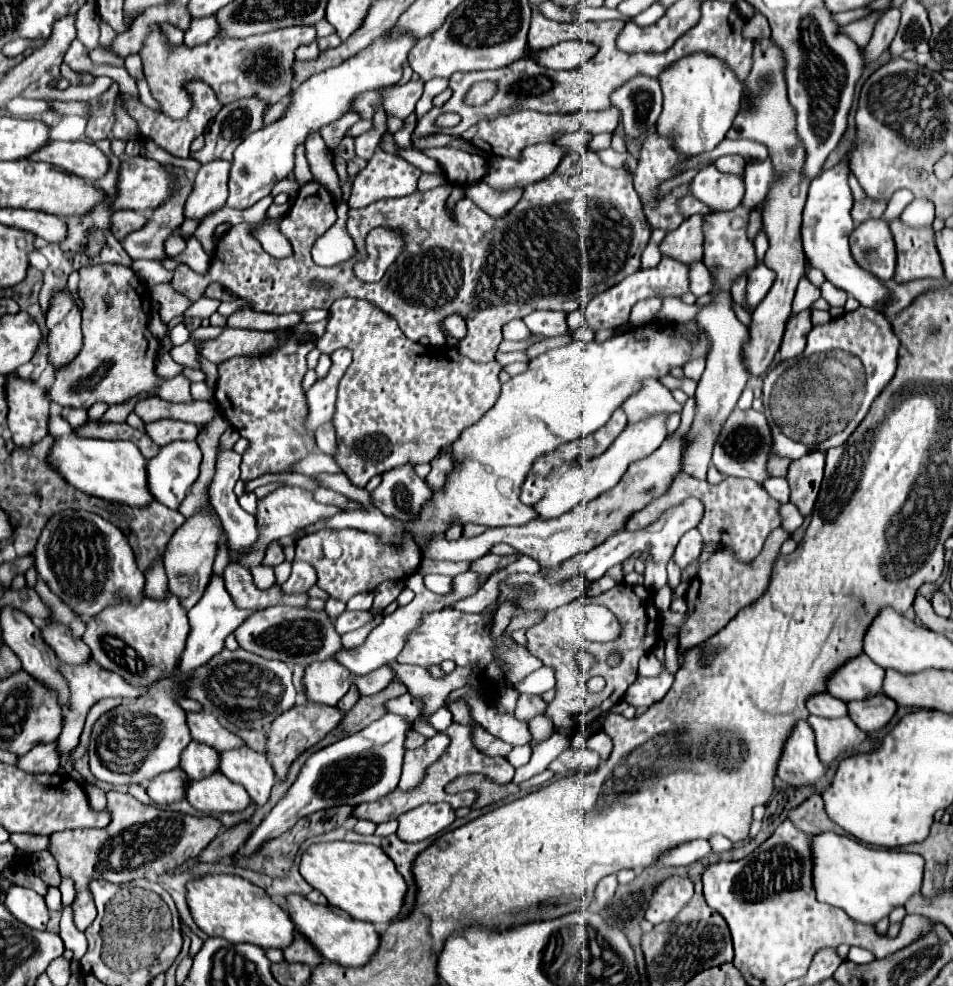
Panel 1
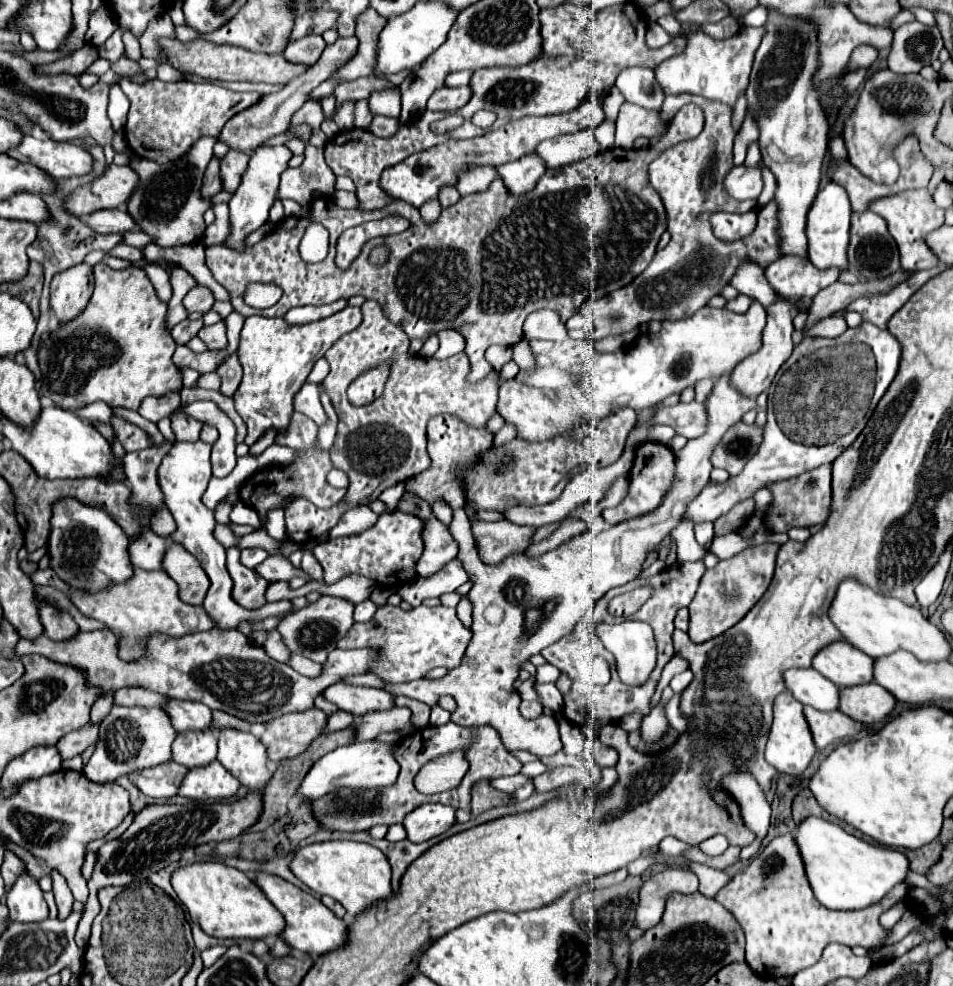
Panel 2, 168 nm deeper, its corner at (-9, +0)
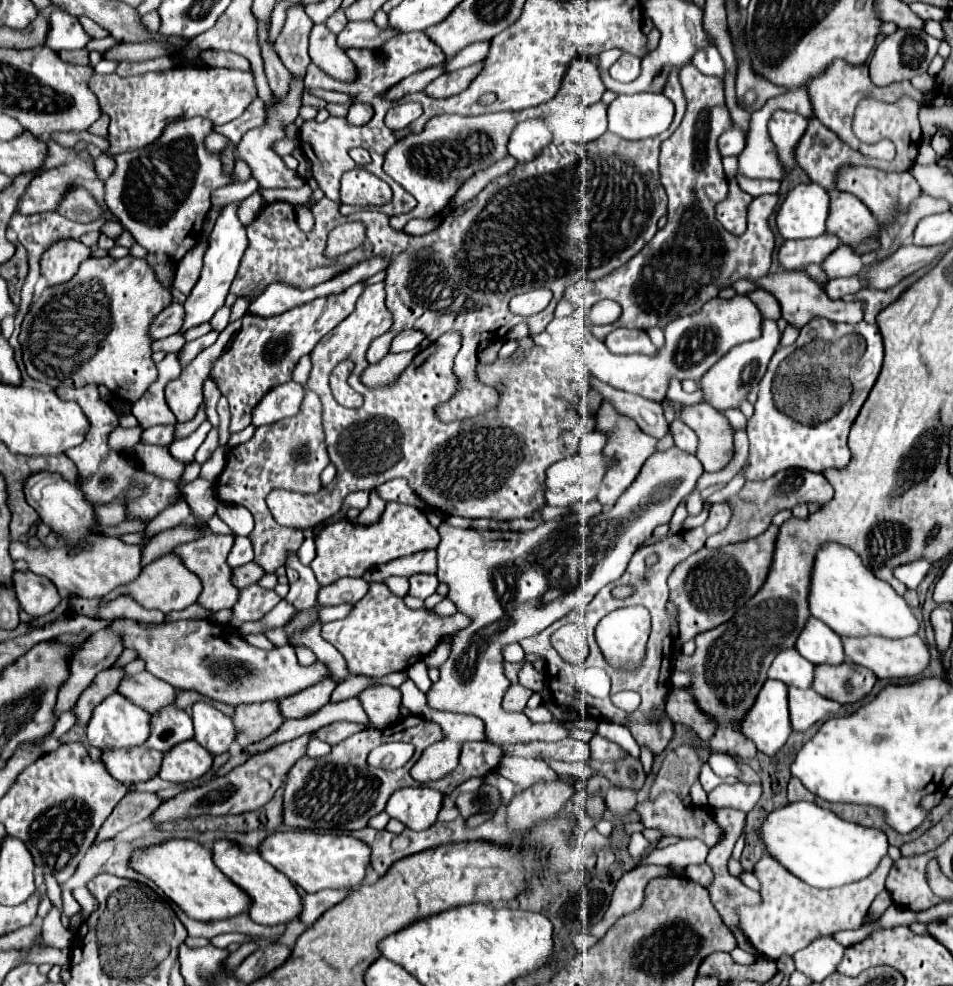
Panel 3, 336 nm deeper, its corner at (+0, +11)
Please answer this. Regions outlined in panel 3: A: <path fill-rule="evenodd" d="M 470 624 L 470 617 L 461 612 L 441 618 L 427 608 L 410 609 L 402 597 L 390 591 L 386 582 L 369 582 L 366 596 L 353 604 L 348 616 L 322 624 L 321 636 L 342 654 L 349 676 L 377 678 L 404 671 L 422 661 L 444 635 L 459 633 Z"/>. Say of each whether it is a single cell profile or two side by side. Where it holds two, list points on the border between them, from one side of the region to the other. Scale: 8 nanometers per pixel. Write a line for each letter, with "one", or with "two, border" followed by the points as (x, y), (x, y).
A: one

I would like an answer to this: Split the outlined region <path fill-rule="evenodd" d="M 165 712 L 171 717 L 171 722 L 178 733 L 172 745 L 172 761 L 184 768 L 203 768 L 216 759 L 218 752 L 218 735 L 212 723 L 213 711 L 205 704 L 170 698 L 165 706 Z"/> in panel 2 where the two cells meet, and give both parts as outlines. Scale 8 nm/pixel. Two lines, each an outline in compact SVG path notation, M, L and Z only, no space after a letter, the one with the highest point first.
M170 698L164 709L177 733L215 730L213 711L205 704Z
M217 730L181 732L172 745L172 761L184 768L203 768L216 759Z

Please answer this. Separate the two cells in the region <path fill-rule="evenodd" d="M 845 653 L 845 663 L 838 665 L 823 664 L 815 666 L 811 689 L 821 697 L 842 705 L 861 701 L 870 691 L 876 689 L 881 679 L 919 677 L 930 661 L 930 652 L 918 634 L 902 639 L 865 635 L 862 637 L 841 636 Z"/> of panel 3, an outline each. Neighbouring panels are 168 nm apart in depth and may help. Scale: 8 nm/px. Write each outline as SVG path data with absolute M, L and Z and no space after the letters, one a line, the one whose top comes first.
M918 634L902 639L889 639L888 637L865 635L862 637L841 636L842 646L845 653L845 662L861 665L865 669L870 669L876 676L878 682L887 678L911 678L919 677L930 661L930 652Z
M845 662L838 665L815 666L811 689L821 697L842 705L861 701L876 689L878 680L870 669Z

